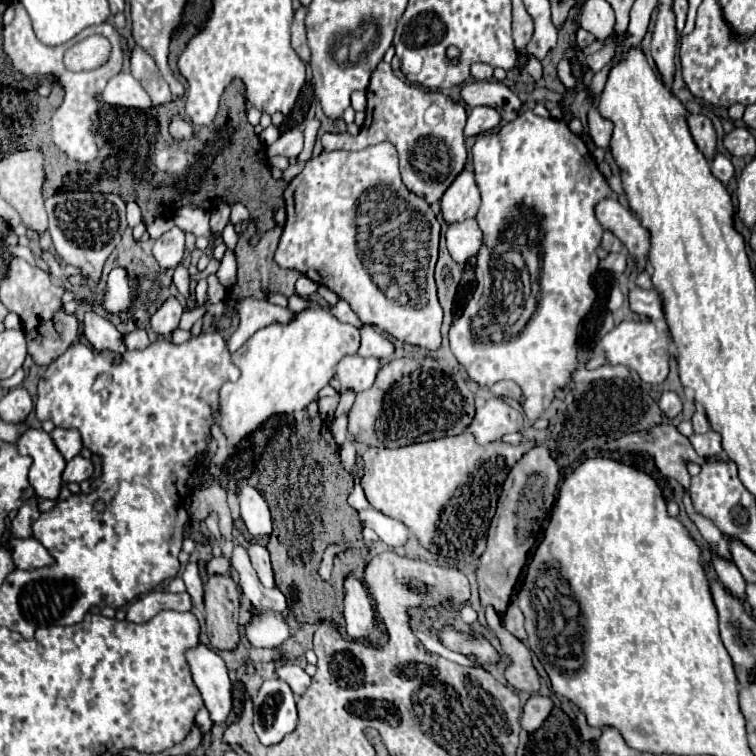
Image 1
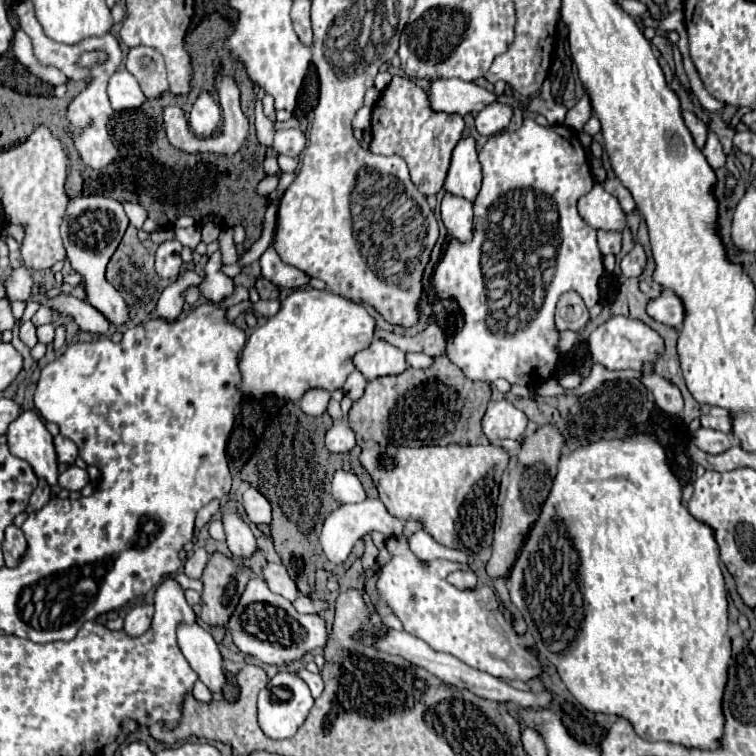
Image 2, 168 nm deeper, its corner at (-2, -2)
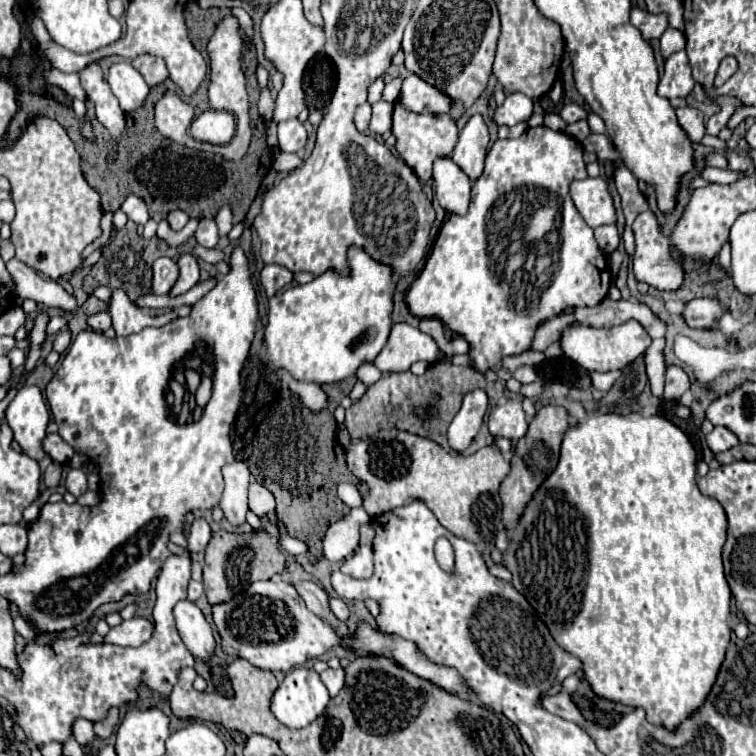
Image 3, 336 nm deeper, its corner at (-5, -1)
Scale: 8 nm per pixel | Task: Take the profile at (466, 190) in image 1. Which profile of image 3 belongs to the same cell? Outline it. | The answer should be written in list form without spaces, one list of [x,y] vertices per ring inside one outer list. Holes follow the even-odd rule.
[[[472,115],[466,127],[460,131],[460,139],[454,147],[452,159],[474,181],[482,175],[486,151],[488,151],[488,127],[482,115]]]

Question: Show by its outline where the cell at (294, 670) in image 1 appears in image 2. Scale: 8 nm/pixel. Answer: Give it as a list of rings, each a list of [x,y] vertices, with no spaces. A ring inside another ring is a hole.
[[[301,668],[297,674],[299,674],[299,678],[305,680],[305,684],[309,686],[313,698],[317,698],[317,696],[323,692],[323,680],[321,680],[321,674],[311,674],[311,672],[305,670],[305,668]]]

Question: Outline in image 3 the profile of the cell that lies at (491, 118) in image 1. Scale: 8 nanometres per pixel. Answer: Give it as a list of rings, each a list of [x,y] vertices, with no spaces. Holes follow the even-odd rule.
[[[510,93],[502,107],[496,109],[494,121],[496,125],[518,125],[522,121],[528,121],[532,115],[532,99],[524,93]]]

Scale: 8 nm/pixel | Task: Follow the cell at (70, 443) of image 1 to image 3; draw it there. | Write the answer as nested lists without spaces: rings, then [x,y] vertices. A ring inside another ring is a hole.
[[[58,433],[46,435],[44,441],[42,441],[42,449],[58,463],[66,463],[74,453],[74,449],[66,441],[62,441],[62,437]]]

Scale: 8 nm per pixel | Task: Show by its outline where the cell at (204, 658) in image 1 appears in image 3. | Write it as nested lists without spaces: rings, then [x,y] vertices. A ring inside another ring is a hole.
[[[182,599],[174,605],[172,615],[176,621],[176,629],[190,653],[200,661],[208,661],[214,653],[216,641],[204,613],[196,607],[196,603]]]

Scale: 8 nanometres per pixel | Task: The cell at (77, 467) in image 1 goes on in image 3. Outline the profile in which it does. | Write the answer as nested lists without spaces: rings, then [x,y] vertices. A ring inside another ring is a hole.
[[[70,469],[70,471],[66,473],[64,485],[66,485],[66,491],[68,491],[68,493],[72,493],[74,497],[80,497],[82,493],[88,491],[86,473],[84,473],[82,469]]]

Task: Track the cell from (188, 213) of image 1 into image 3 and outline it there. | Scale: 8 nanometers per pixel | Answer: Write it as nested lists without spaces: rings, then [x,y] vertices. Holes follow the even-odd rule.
[[[170,211],[168,217],[166,217],[166,221],[170,223],[170,227],[172,227],[174,231],[180,231],[180,229],[188,223],[188,215],[186,215],[184,211]]]

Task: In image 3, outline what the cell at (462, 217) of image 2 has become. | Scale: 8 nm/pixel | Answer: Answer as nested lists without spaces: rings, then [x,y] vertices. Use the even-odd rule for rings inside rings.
[[[450,155],[438,157],[434,161],[432,179],[434,179],[434,191],[436,191],[436,197],[438,197],[438,203],[448,213],[464,215],[468,211],[468,203],[470,203],[470,187],[472,187],[472,181],[452,161]]]

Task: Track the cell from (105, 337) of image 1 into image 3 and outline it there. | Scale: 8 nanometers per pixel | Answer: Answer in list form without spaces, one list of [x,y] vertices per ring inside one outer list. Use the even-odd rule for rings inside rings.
[[[16,257],[6,263],[6,269],[16,287],[16,295],[22,299],[32,299],[44,307],[60,307],[66,313],[74,311],[76,301],[68,295],[60,283],[52,279],[42,279],[32,267],[18,261]]]

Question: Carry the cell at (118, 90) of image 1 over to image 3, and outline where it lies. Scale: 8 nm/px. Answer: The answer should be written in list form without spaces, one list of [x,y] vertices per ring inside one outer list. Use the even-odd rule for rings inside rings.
[[[114,63],[108,69],[108,85],[126,113],[136,111],[150,91],[144,77],[130,63]]]

